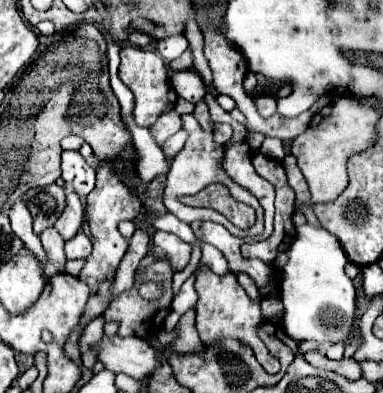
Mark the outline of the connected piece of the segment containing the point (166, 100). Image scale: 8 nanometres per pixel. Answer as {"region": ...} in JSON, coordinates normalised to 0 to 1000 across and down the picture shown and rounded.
{"region":[[[352,117],[321,120],[313,130],[313,176],[308,176],[308,196],[319,201],[319,211],[350,237],[355,247],[355,277],[350,277],[350,298],[355,298],[355,313],[366,323],[397,323],[407,313],[407,303],[428,288],[428,282],[444,282],[454,277],[454,262],[460,262],[460,237],[449,232],[444,221],[444,206],[439,206],[439,170],[428,160],[428,150],[402,135],[402,130],[376,130],[368,122]]]}

